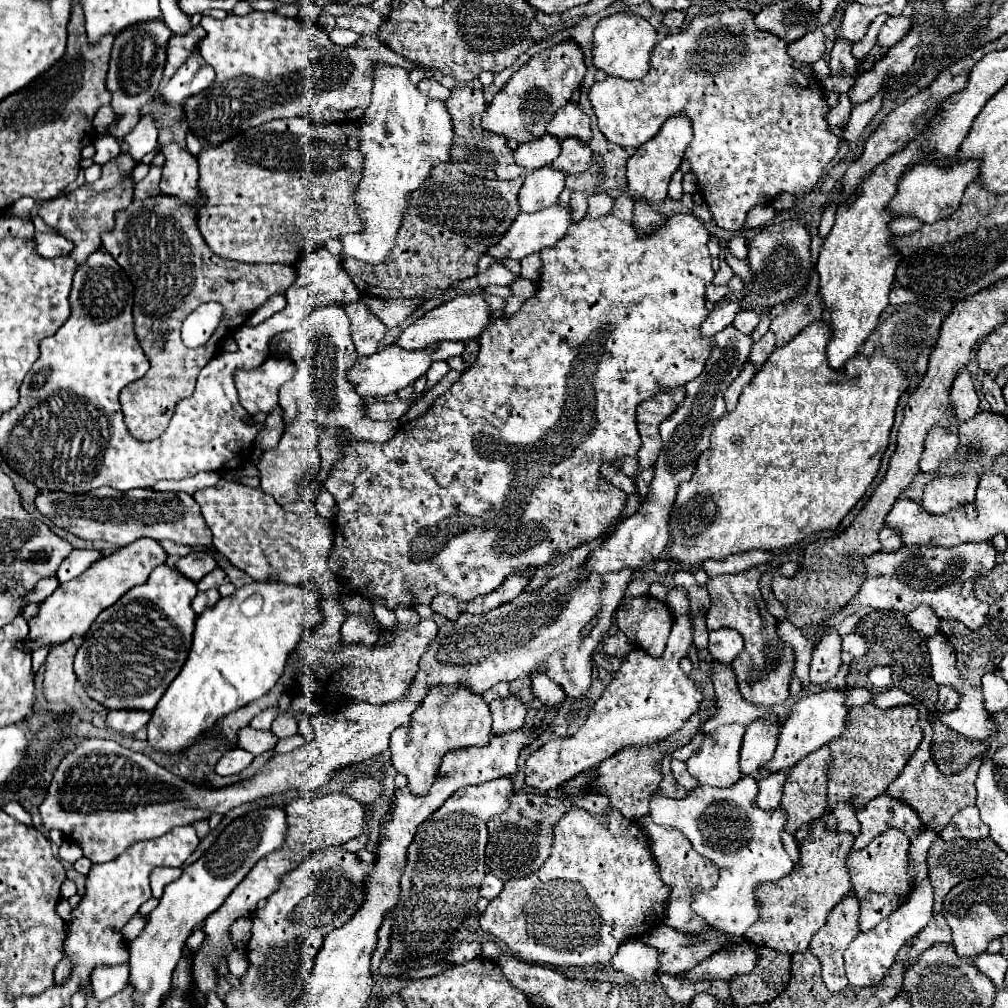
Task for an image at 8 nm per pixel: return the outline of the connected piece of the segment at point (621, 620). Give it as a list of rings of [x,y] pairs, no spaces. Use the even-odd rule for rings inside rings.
[[[649,595],[633,597],[629,605],[615,611],[615,619],[633,645],[653,657],[661,657],[673,625],[673,615],[665,603]]]

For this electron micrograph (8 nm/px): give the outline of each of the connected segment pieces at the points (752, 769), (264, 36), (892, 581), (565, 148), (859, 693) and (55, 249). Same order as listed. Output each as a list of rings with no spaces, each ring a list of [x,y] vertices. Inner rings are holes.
[[[751,721],[747,725],[741,747],[741,771],[755,775],[775,753],[779,737],[779,725],[769,721]]]
[[[253,11],[245,17],[227,15],[227,19],[213,19],[205,15],[201,25],[207,29],[207,37],[201,41],[199,53],[215,69],[215,81],[209,89],[205,89],[205,93],[189,97],[183,109],[187,129],[209,145],[221,145],[221,141],[227,141],[233,133],[249,131],[271,119],[305,117],[313,123],[343,123],[345,119],[361,119],[371,103],[375,61],[401,65],[405,69],[415,67],[411,61],[393,53],[387,45],[381,45],[373,37],[361,37],[353,47],[339,47],[315,23],[281,17],[275,11]]]
[[[991,541],[961,543],[961,545],[953,545],[953,547],[939,547],[939,545],[905,547],[905,545],[901,545],[901,549],[897,549],[897,551],[873,553],[871,557],[863,559],[865,581],[859,585],[859,591],[839,613],[833,613],[827,619],[827,625],[835,627],[839,621],[843,621],[845,617],[849,617],[853,613],[859,613],[869,607],[873,609],[873,603],[885,605],[885,603],[897,601],[895,597],[891,597],[895,593],[889,593],[889,591],[877,593],[877,591],[899,587],[901,589],[899,601],[905,601],[905,613],[911,613],[919,605],[931,605],[939,619],[957,619],[963,625],[967,625],[969,629],[977,631],[985,623],[989,605],[975,597],[973,583],[977,577],[981,577],[983,573],[989,573],[997,565],[997,557],[999,557],[999,553]],[[871,595],[875,595],[875,599]],[[851,605],[853,605],[853,609],[847,609]]]
[[[565,139],[561,143],[561,155],[557,157],[557,161],[553,161],[553,167],[561,169],[561,173],[565,175],[581,173],[589,169],[589,165],[591,165],[591,149],[577,139]]]
[[[845,689],[845,699],[849,707],[855,707],[855,705],[865,705],[871,701],[871,693],[867,689]]]
[[[35,233],[37,241],[37,253],[41,257],[59,257],[59,255],[69,255],[73,251],[73,241],[67,237],[61,237],[59,233]]]

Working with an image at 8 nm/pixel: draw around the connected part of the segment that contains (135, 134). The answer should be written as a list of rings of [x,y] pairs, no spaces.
[[[141,117],[137,127],[123,139],[129,147],[129,153],[135,161],[141,161],[143,155],[151,153],[157,145],[157,125],[149,121],[149,117]]]

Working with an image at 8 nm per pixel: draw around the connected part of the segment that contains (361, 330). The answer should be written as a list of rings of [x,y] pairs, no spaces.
[[[361,301],[349,303],[345,311],[351,319],[351,337],[357,353],[361,357],[377,353],[379,343],[385,337],[385,325]]]

